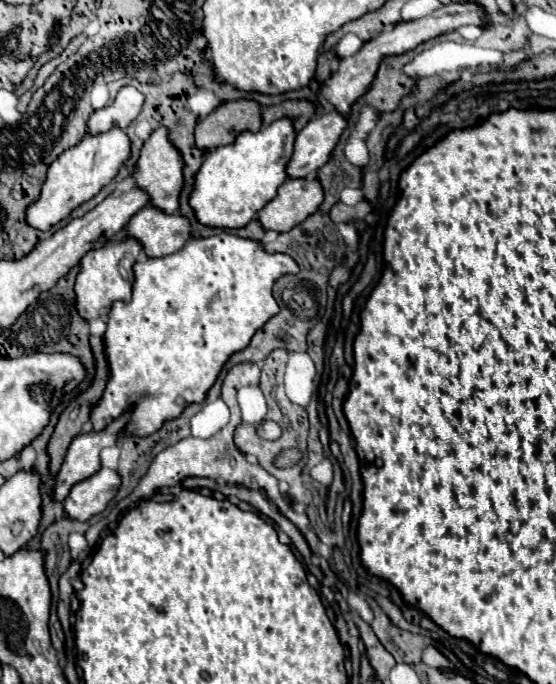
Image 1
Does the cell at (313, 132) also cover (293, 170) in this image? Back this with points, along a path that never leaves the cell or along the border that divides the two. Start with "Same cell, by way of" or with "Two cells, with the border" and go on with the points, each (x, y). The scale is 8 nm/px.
Same cell, by way of (304, 151)

